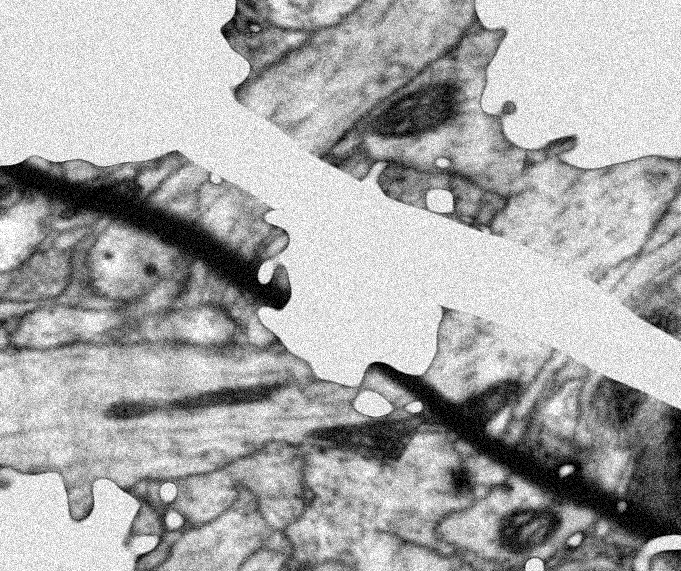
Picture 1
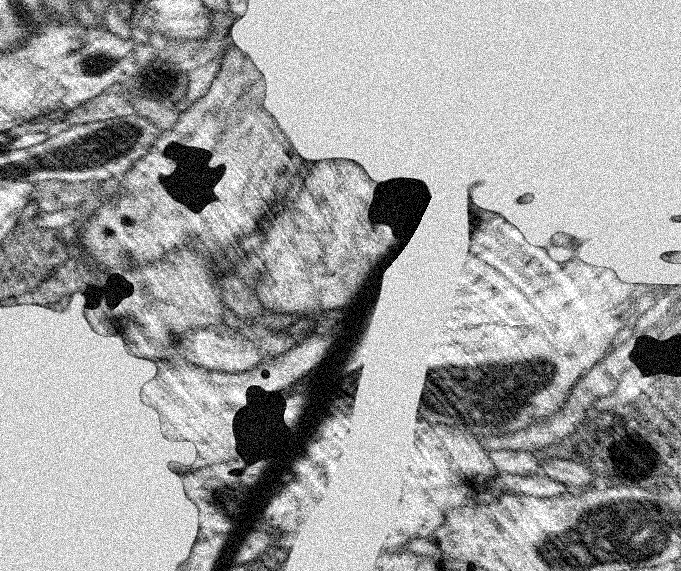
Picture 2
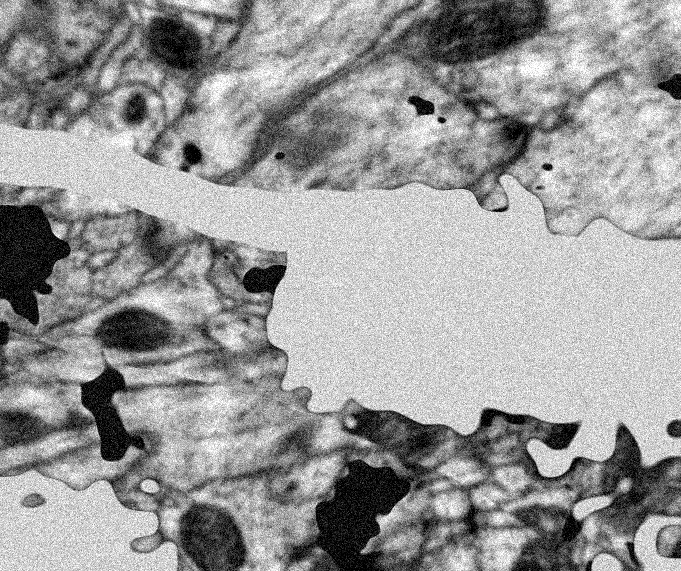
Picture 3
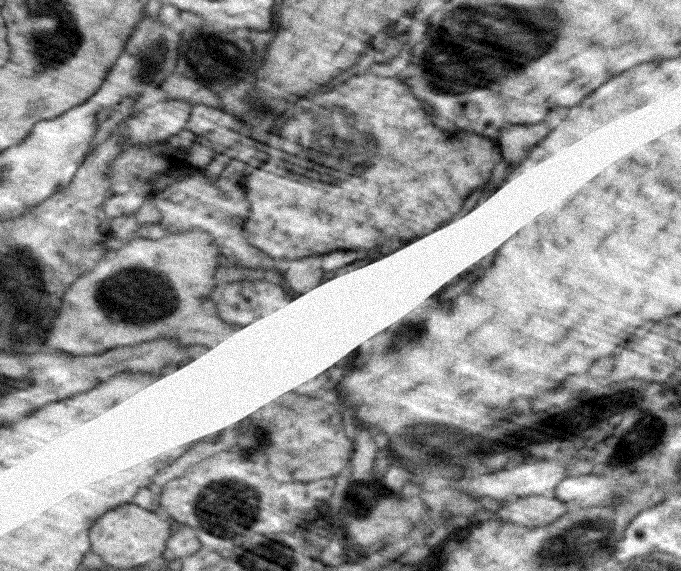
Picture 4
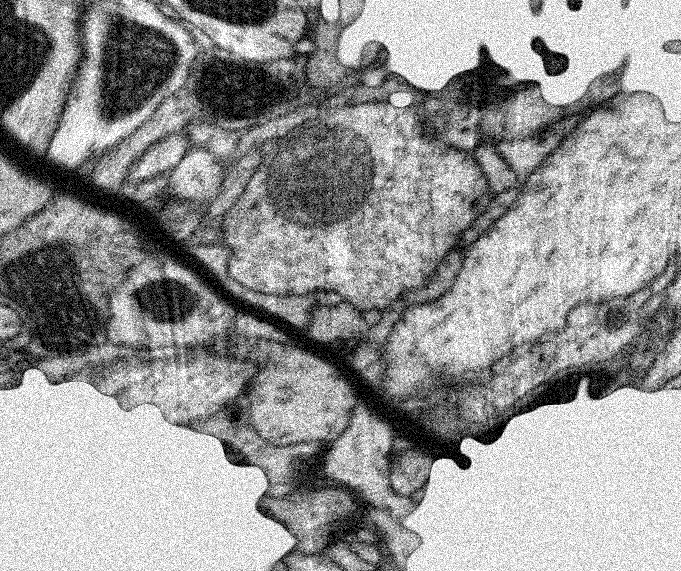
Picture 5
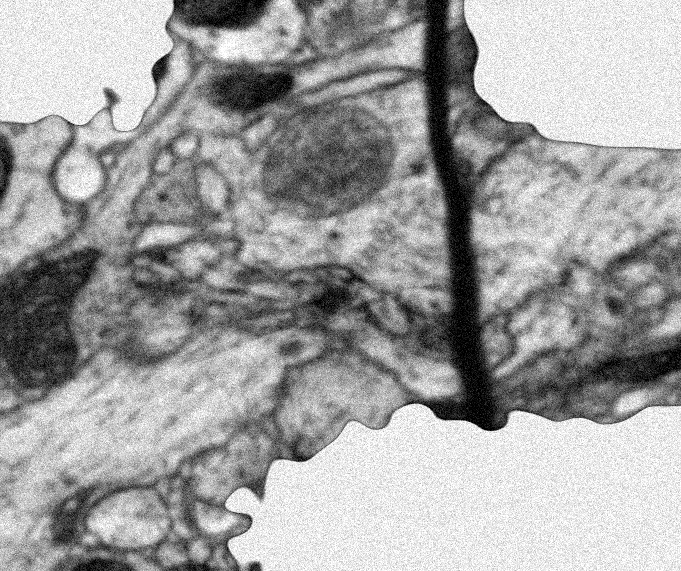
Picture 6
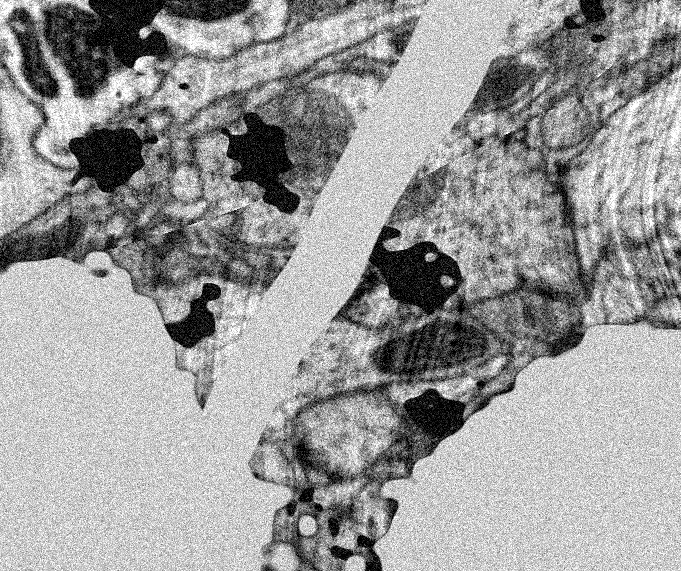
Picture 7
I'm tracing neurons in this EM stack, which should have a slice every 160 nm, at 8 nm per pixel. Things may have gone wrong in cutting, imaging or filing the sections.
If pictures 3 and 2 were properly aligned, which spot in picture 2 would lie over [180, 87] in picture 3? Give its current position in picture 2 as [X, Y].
[173, 119]

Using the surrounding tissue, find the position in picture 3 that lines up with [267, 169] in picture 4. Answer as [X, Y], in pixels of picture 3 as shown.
[235, 171]

